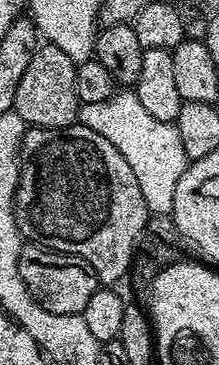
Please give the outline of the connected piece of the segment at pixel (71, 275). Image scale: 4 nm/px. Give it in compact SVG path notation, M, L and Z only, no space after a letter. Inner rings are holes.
M35 243L25 244L21 248L18 275L22 275L22 283L26 283L32 298L54 315L83 314L90 295L101 288L96 272L83 259L68 253L55 253L53 249L45 249Z

